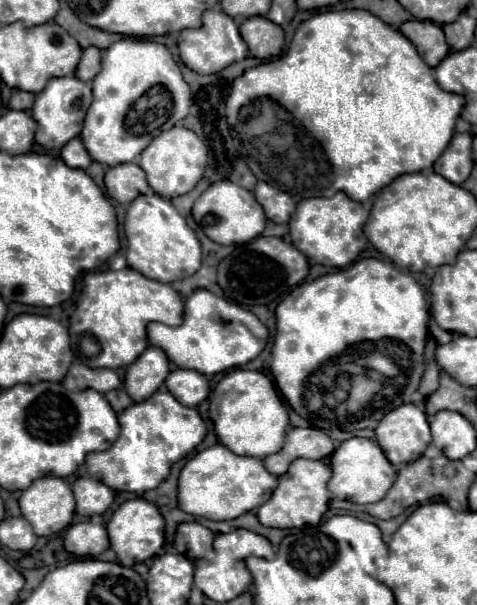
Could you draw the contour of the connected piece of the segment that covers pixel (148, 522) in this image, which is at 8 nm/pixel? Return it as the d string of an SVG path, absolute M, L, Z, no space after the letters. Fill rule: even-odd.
M131 499L125 501L109 519L107 523L107 533L109 533L109 541L111 541L111 549L117 553L119 563L121 565L135 565L141 561L147 561L151 557L155 557L161 547L165 544L164 537L165 521L159 513L159 509L145 501L145 499Z

